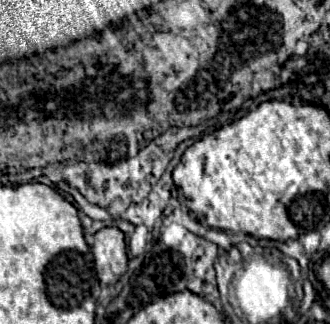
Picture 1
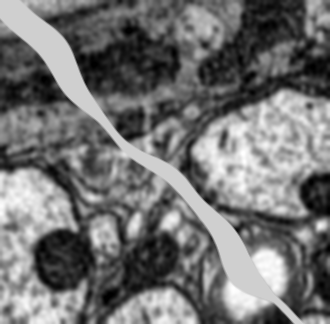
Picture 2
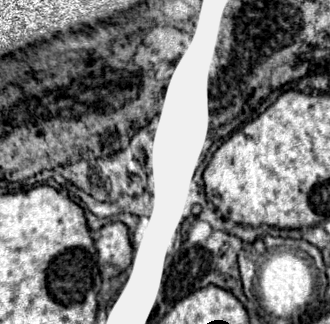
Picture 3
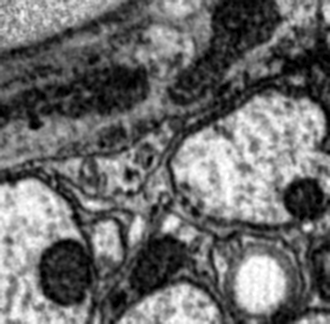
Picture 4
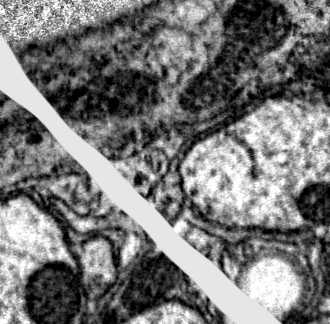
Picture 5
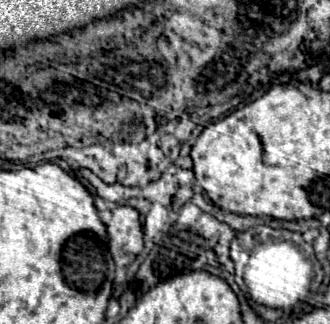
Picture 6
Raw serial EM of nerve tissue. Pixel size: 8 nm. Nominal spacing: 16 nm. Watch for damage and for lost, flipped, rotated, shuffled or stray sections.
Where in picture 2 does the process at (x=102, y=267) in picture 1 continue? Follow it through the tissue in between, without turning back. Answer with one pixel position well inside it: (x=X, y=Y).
(x=105, y=241)

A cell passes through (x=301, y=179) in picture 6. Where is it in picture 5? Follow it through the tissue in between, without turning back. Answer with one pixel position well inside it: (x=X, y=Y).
(x=276, y=168)

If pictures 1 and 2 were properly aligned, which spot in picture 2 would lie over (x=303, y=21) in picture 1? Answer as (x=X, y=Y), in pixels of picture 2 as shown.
(x=324, y=10)

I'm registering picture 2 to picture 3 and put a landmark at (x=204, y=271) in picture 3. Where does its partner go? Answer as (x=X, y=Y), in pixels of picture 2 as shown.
(x=167, y=267)

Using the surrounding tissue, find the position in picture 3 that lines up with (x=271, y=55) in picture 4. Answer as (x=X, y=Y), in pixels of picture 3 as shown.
(x=295, y=60)

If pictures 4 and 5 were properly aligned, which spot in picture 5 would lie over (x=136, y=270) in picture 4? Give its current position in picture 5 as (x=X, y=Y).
(x=128, y=290)

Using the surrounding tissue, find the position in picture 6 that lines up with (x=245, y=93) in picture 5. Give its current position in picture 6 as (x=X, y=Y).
(x=255, y=79)

